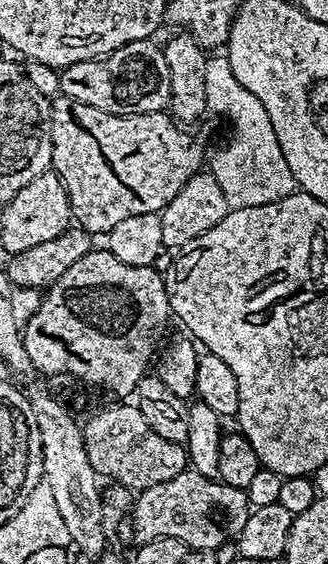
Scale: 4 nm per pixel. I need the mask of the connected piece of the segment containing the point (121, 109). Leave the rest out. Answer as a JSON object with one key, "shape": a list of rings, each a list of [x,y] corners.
{"shape":[[[151,39],[133,41],[102,58],[77,61],[62,68],[59,71],[59,89],[73,101],[81,101],[81,105],[93,105],[93,109],[101,109],[110,115],[140,115],[150,111],[161,111],[171,102],[169,65],[165,65],[162,46],[158,42],[155,44]]]}

